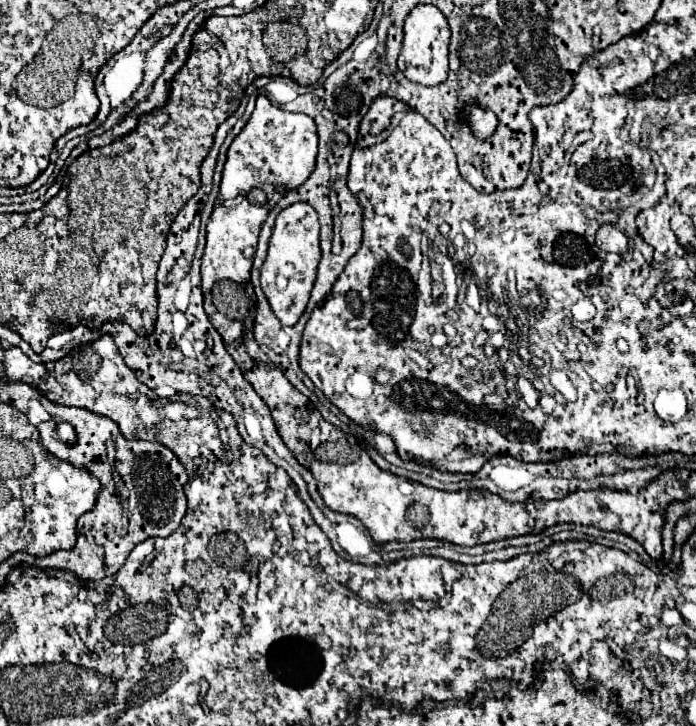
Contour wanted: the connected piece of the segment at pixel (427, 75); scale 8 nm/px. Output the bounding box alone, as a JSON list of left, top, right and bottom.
[398,4,450,84]

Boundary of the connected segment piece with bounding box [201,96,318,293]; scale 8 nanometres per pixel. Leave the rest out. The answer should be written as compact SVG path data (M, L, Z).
M258 96L248 124L228 150L220 194L208 220L208 242L201 262L203 293L212 292L214 284L220 280L232 280L240 286L250 282L252 258L246 256L244 250L256 248L260 228L278 200L286 196L288 190L294 190L308 180L316 166L316 154L318 134L314 120L306 114L284 112L272 106L266 96Z

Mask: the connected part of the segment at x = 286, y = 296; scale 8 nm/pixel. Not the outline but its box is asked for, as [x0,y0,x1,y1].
[260,202,320,326]

